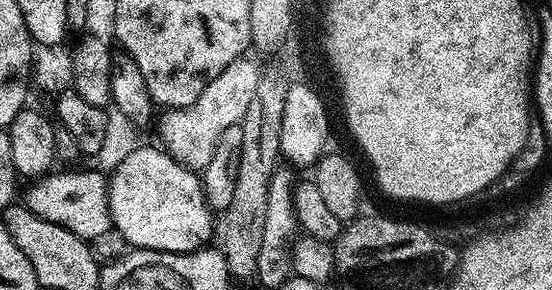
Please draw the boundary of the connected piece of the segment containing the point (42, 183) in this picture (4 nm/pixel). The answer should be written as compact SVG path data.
M67 171L64 175L48 173L32 182L27 191L25 206L37 217L45 217L45 221L53 221L53 225L61 225L61 229L69 229L77 237L88 241L96 241L108 230L112 230L111 209L109 203L109 179L99 171Z

